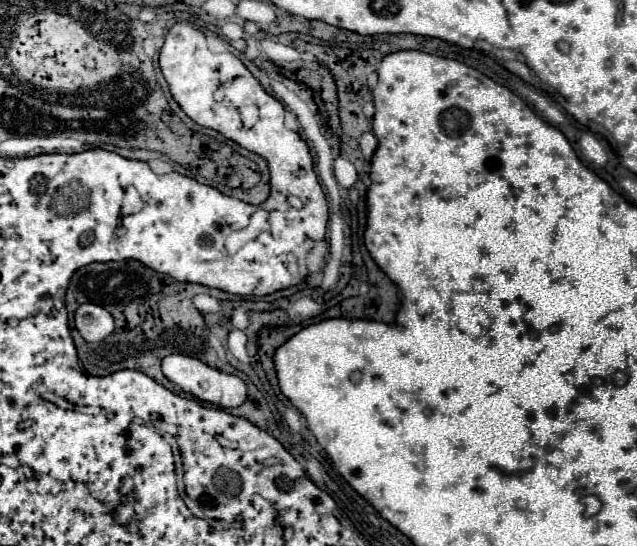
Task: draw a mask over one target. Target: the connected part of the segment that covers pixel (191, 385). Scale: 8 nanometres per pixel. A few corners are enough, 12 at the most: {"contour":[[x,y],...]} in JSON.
{"contour":[[170,354],[162,372],[202,402],[236,408],[248,398],[238,376]]}

